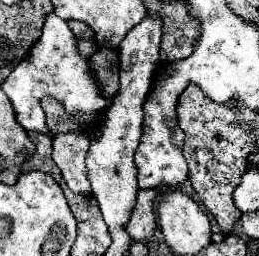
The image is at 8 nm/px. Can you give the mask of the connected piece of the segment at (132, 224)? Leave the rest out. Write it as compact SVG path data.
M140 190L136 208L132 212L130 222L126 224L126 232L132 236L132 240L148 240L154 234L156 228L156 214L154 214L154 200L156 190Z

